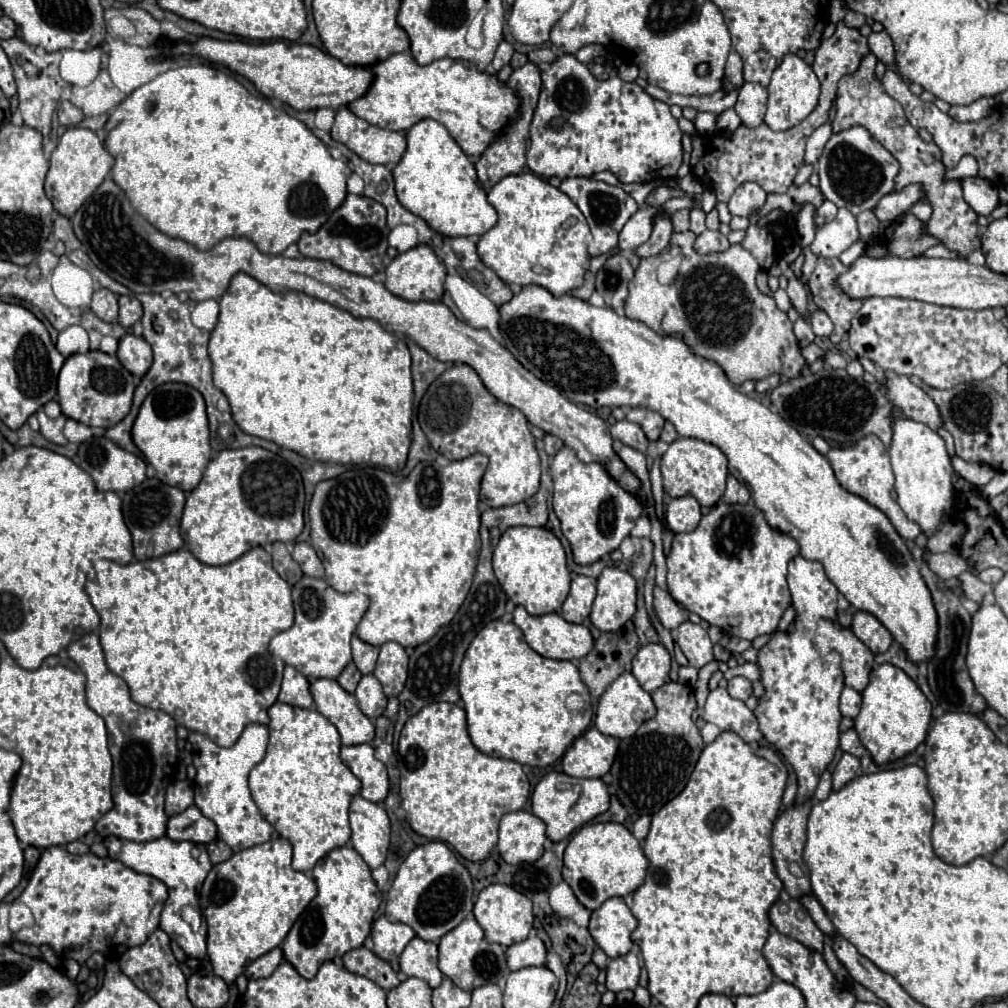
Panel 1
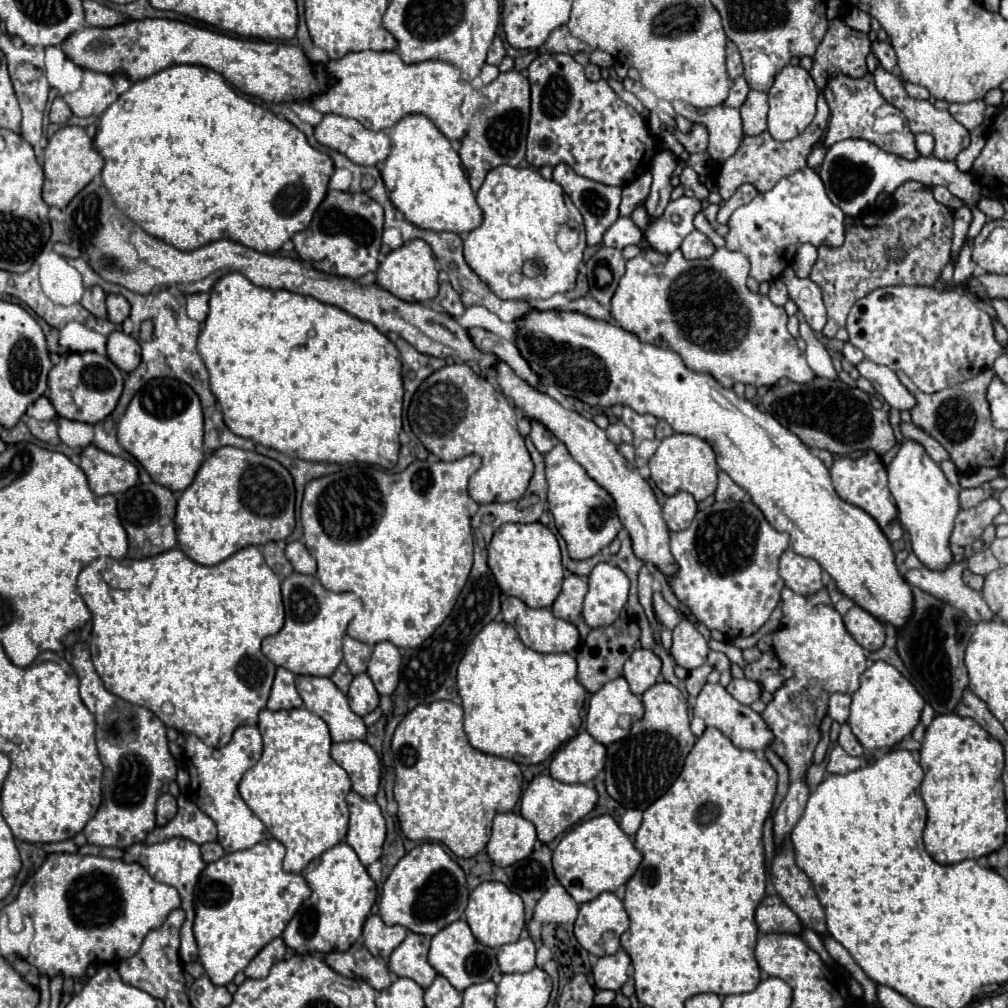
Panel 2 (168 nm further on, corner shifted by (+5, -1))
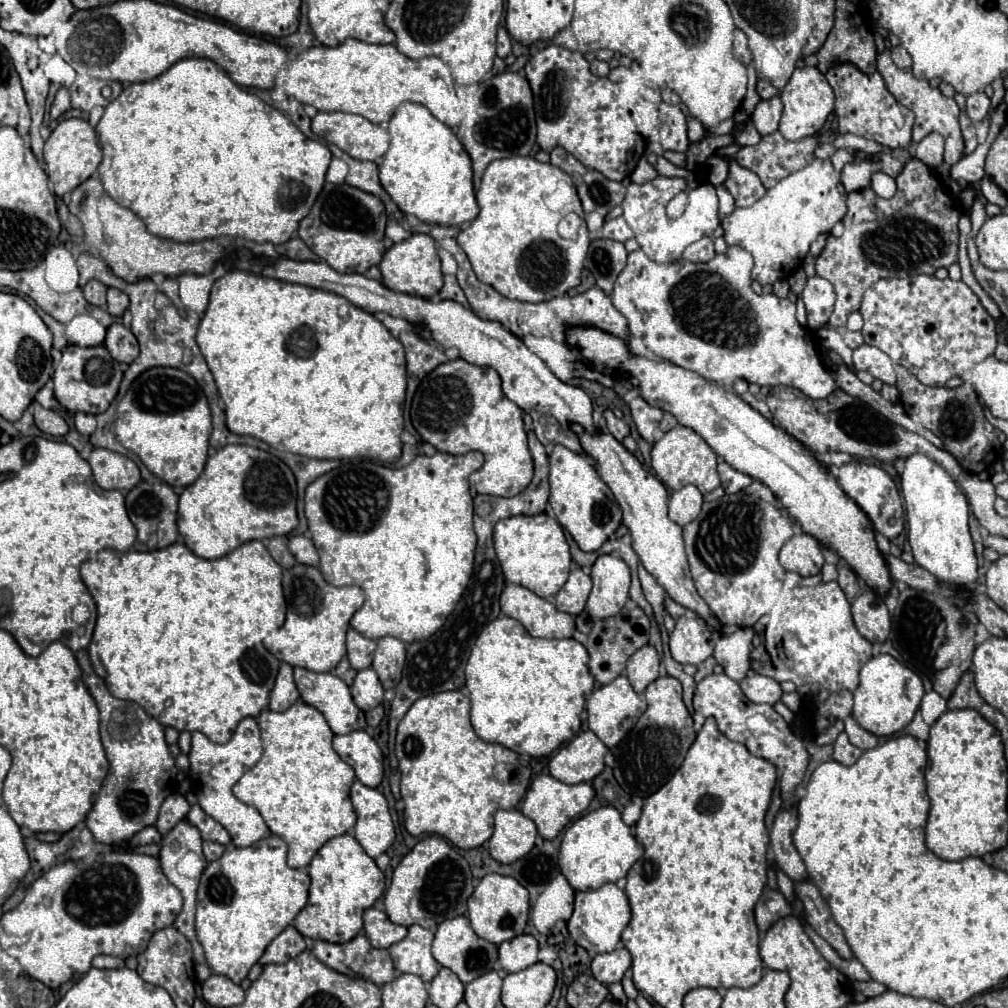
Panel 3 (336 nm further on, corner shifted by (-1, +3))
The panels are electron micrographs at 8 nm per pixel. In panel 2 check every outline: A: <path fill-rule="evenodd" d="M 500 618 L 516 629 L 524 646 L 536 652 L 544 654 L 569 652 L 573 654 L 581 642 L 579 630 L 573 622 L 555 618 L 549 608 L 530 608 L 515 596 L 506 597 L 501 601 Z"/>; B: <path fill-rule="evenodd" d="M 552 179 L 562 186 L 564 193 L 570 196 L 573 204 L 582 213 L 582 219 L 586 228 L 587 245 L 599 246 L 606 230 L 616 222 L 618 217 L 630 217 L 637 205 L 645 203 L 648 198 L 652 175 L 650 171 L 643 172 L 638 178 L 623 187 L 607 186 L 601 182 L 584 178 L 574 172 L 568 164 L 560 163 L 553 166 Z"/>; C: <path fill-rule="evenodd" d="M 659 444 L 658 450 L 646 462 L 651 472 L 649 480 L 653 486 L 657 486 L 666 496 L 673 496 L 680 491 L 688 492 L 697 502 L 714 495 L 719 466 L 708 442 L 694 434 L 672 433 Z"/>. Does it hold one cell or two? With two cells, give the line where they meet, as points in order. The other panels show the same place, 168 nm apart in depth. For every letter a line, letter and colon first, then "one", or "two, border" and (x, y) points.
A: one
B: two, border (621, 187), (618, 206), (619, 216)
C: one

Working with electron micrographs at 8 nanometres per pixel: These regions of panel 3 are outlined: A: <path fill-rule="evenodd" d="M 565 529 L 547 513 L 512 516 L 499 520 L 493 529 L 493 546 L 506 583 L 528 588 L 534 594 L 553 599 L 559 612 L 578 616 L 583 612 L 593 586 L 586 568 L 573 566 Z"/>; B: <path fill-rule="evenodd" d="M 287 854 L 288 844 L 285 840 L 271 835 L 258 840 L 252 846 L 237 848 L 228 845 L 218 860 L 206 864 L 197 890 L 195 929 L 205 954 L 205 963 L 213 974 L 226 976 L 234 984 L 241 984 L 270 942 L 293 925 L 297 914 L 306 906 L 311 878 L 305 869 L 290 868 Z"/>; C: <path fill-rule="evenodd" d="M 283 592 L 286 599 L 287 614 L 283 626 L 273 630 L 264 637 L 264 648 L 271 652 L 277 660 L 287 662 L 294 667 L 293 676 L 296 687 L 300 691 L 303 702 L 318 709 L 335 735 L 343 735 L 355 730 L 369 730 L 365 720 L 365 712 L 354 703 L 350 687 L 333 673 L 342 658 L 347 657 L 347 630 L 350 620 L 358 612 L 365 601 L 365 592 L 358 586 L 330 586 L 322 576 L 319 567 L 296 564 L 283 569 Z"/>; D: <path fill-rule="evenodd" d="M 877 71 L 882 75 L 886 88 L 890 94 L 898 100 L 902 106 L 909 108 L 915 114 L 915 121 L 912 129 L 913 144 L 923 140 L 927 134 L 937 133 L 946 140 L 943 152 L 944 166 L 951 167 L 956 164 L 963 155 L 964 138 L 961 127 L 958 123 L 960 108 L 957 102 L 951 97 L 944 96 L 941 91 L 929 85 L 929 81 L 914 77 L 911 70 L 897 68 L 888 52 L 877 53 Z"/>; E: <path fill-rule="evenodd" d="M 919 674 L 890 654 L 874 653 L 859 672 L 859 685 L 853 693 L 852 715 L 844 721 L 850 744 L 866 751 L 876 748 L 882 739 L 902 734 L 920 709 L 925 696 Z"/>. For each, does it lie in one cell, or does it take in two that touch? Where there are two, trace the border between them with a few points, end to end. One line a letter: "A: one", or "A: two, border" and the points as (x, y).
A: two, border (572, 565), (567, 580), (553, 598)
B: one
C: two, border (294, 667), (299, 666), (312, 671), (330, 671), (332, 673)
D: one
E: two, border (850, 715), (862, 727), (882, 738)

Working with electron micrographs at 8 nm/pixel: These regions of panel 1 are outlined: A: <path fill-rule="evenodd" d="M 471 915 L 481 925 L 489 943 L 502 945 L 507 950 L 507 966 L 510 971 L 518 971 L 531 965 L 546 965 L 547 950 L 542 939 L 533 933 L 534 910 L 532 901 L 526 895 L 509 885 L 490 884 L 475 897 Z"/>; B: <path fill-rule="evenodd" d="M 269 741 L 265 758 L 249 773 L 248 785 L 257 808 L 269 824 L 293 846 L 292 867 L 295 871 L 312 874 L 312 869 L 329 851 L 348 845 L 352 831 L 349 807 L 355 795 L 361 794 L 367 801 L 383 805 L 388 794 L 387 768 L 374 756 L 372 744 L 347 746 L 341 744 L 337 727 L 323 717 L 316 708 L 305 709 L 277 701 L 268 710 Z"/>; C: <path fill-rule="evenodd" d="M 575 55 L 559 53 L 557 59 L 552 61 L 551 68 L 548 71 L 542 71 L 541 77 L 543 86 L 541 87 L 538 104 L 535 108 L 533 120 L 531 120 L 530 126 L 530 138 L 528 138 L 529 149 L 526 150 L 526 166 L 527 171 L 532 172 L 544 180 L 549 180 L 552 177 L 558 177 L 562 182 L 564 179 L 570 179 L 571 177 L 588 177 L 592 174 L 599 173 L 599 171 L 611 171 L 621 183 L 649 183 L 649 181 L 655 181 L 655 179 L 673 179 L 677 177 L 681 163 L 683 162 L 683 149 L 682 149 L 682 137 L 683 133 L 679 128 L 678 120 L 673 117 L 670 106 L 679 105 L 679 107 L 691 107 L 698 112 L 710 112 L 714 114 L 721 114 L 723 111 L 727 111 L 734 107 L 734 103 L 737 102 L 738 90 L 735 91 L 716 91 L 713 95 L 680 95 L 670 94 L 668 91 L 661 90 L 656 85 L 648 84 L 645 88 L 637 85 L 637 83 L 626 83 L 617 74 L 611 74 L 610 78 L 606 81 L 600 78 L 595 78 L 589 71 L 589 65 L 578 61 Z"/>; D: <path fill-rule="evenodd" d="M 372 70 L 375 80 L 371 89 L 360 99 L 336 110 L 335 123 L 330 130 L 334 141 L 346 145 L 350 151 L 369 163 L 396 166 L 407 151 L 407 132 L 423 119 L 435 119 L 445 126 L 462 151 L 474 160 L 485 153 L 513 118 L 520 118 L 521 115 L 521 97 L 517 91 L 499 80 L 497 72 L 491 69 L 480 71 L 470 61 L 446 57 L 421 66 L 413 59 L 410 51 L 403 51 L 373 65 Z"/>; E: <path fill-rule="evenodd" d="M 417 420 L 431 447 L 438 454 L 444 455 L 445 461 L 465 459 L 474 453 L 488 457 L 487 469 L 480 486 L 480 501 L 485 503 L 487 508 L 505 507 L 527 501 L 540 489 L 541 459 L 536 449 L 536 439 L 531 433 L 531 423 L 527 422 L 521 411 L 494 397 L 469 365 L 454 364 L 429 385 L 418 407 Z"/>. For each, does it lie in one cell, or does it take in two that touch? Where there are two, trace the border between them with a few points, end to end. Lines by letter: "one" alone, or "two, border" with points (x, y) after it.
A: two, border (532, 933), (519, 942), (514, 942), (504, 948)
B: two, border (342, 745), (339, 749), (339, 756), (360, 782), (360, 793)
C: two, border (643, 89), (655, 98), (666, 102), (669, 106)
D: two, border (347, 106), (368, 122), (389, 130), (398, 130), (405, 134)
E: one

